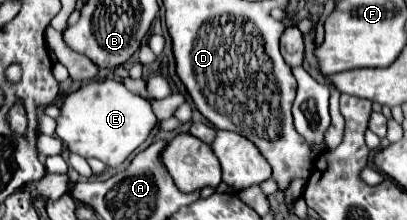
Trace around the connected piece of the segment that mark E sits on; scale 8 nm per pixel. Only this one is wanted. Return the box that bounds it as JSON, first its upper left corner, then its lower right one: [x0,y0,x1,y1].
[55,79,157,167]

